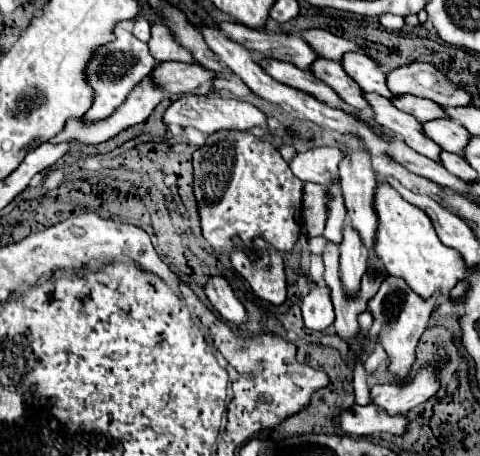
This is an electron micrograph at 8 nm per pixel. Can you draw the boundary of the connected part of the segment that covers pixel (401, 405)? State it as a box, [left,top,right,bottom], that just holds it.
[371,348,449,414]

